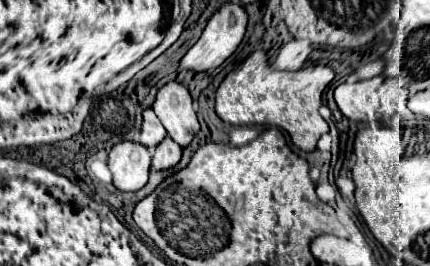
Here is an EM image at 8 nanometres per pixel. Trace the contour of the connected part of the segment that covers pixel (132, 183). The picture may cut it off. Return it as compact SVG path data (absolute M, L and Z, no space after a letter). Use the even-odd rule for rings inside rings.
M121 141L109 153L113 185L119 191L139 191L147 183L151 153L135 141Z

